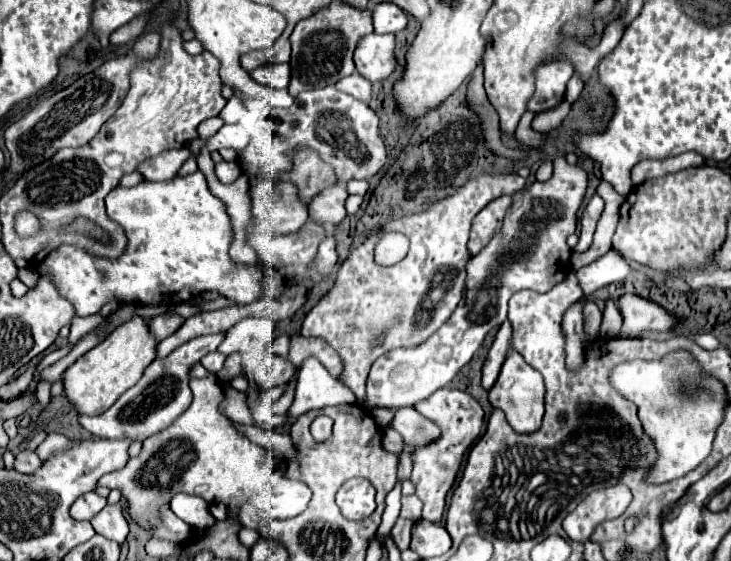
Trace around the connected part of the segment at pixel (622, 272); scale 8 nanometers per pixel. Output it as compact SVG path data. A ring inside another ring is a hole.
M606 253L598 261L582 267L582 277L578 277L578 283L584 291L584 295L590 297L594 291L598 291L606 285L624 281L630 271L632 271L632 267L618 253Z

